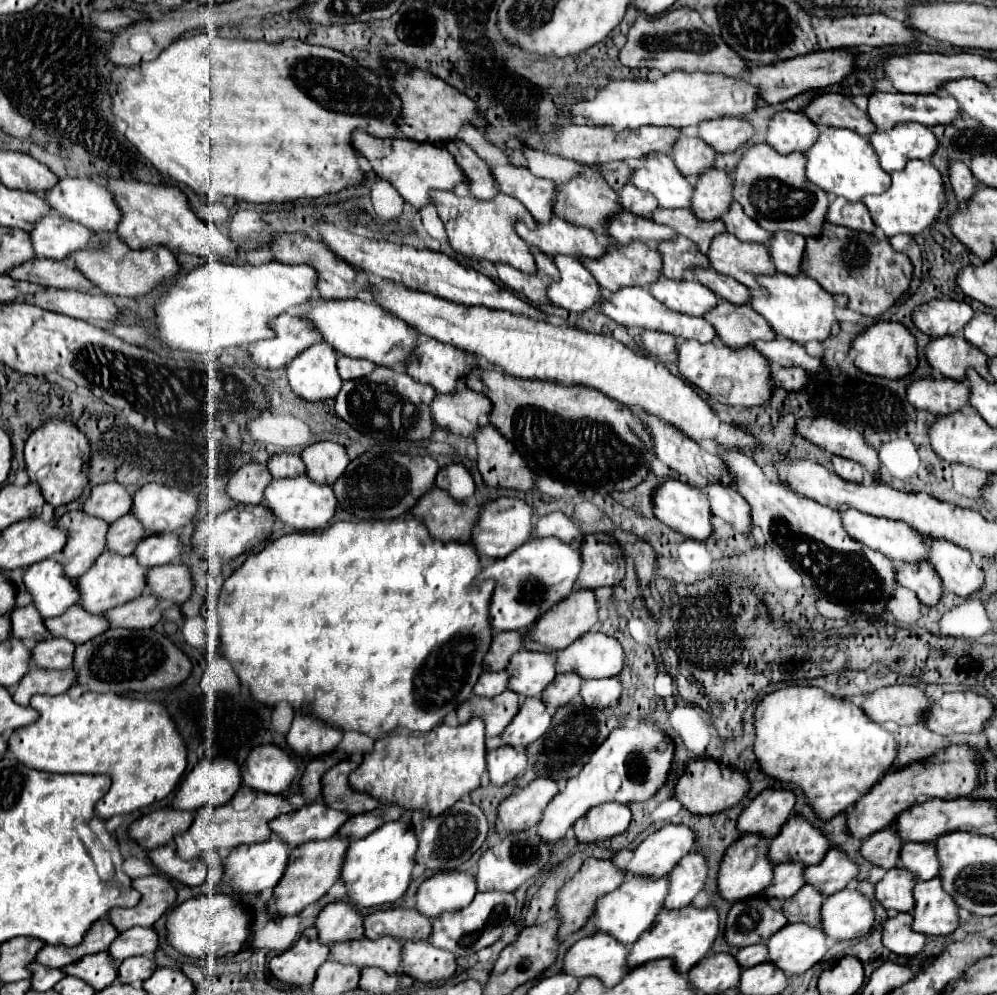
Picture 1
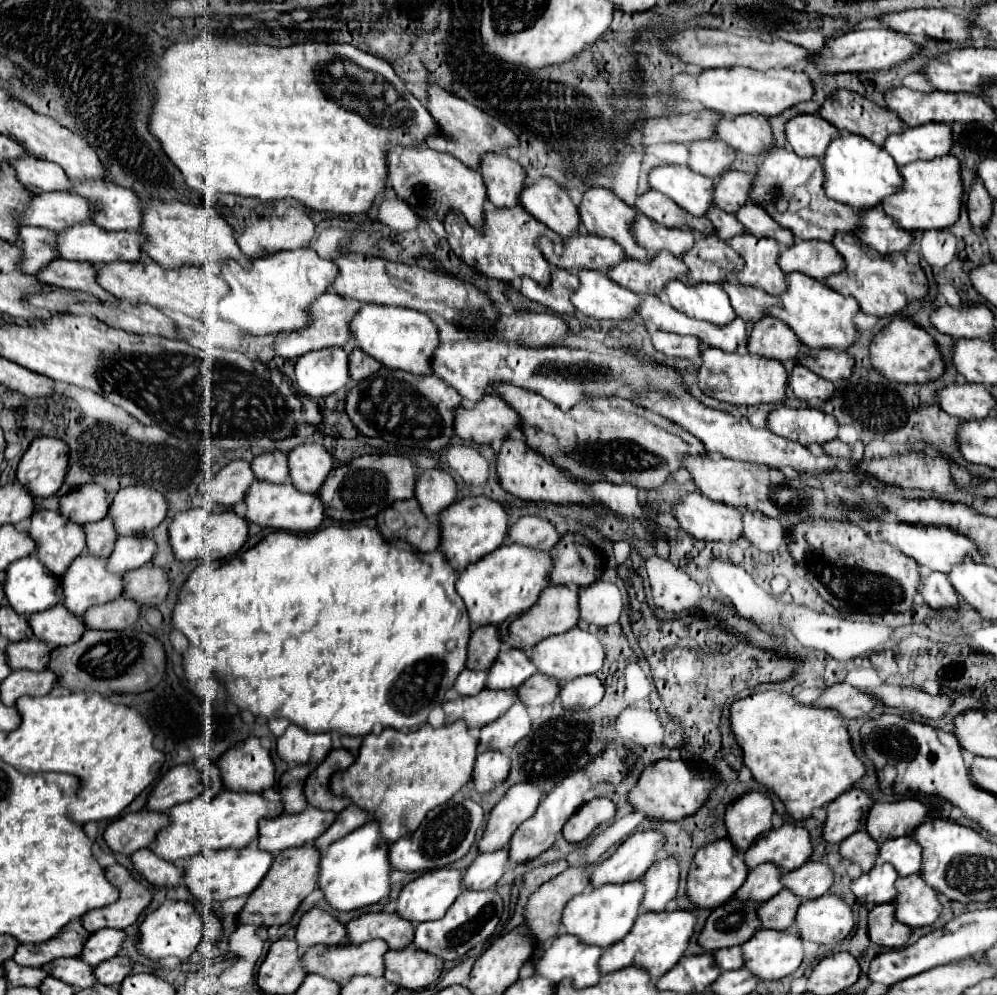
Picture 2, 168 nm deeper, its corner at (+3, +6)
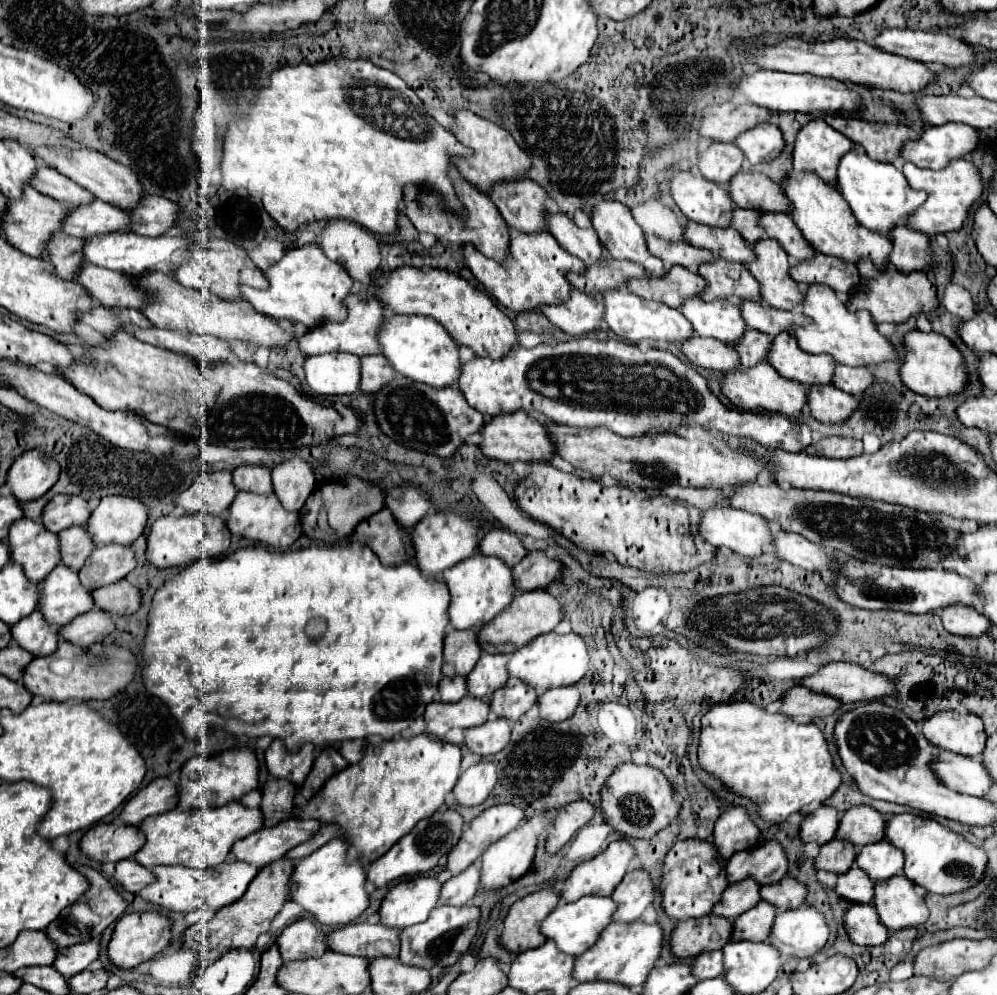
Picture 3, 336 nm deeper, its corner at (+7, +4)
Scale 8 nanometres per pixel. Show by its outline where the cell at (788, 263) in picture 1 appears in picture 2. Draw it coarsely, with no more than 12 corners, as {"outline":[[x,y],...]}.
{"outline":[[799,241],[781,251],[785,273],[825,279],[843,269],[827,241]]}

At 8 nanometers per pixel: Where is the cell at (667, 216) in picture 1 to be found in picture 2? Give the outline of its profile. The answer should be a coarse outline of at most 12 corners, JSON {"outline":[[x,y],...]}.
{"outline":[[717,207],[707,211],[715,235],[727,241],[745,227],[733,213],[725,213]]}

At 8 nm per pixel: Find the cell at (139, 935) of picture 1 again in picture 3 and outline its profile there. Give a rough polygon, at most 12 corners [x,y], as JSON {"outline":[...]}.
{"outline":[[99,941],[59,949],[53,967],[73,977],[99,957]]}

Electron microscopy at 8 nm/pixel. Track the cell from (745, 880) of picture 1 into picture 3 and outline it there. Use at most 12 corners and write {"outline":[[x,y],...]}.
{"outline":[[679,841],[663,861],[661,907],[705,917],[729,881],[709,841]]}

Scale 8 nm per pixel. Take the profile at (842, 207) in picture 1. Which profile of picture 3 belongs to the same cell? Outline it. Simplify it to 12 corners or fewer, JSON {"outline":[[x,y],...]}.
{"outline":[[899,225],[889,259],[901,273],[933,265],[929,235]]}

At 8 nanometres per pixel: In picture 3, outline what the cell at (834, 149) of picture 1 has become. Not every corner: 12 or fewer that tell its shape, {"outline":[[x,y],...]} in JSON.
{"outline":[[861,149],[839,161],[839,191],[881,235],[925,203],[895,165]]}

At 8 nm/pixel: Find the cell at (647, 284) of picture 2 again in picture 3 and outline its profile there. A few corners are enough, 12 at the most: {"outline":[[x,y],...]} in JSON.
{"outline":[[685,267],[661,279],[633,279],[629,291],[681,307],[697,297],[705,279]]}

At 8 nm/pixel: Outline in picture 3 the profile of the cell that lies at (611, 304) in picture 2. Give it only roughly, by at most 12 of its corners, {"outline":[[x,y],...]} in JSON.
{"outline":[[625,289],[603,293],[603,321],[627,341],[681,345],[693,327],[679,309]]}

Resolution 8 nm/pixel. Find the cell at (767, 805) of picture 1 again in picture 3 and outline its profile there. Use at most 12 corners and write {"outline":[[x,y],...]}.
{"outline":[[743,807],[715,823],[713,845],[725,861],[759,843]]}

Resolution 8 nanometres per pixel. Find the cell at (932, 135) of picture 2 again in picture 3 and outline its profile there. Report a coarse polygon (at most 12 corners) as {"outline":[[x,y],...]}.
{"outline":[[931,125],[901,157],[943,169],[977,149],[969,125]]}

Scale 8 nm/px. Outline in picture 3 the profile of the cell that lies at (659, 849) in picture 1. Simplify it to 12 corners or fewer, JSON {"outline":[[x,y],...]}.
{"outline":[[613,841],[565,877],[561,899],[611,895],[633,847]]}

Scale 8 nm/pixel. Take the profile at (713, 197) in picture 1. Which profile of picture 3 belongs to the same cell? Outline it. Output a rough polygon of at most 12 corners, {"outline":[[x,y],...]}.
{"outline":[[737,173],[729,195],[737,207],[789,213],[781,183]]}

